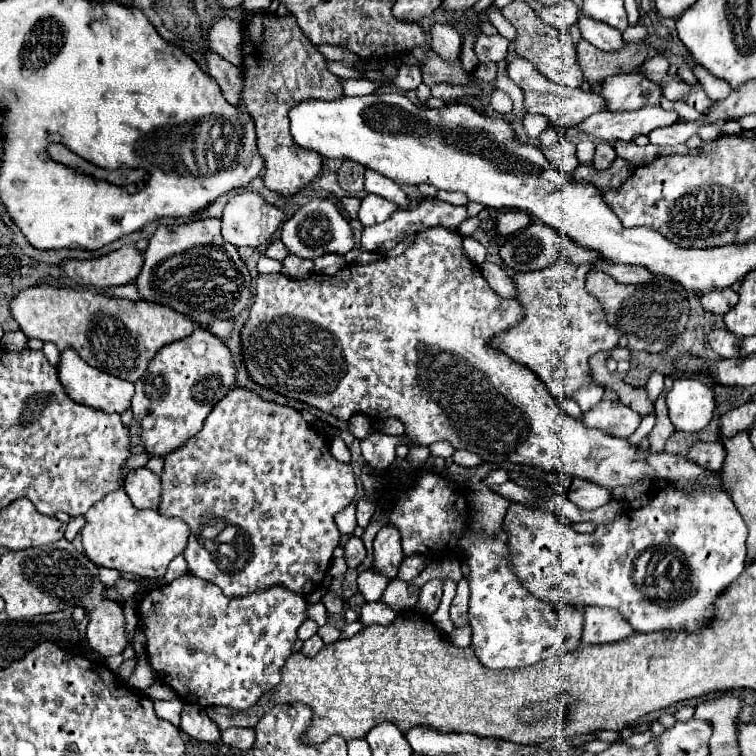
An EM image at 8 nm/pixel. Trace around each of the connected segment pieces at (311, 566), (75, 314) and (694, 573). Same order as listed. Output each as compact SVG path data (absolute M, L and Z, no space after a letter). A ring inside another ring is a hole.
M235 388L231 390L227 396L223 396L219 400L219 404L215 404L215 408L211 410L211 414L207 416L207 424L203 426L203 432L199 432L199 436L195 436L195 440L187 442L179 452L171 452L171 456L165 456L165 470L163 470L163 498L161 498L161 506L159 506L159 512L161 514L171 514L171 516L177 516L181 520L185 520L189 526L191 526L191 534L189 534L189 544L183 552L187 564L189 564L189 572L219 586L223 590L223 594L227 598L241 598L241 596L247 596L251 592L257 592L257 590L267 590L267 588L273 588L273 586L283 586L299 596L309 596L313 590L317 590L321 586L321 582L325 580L327 576L327 570L329 570L329 564L331 564L331 556L333 556L333 550L335 546L339 544L339 530L333 522L333 516L343 510L347 504L353 502L353 496L355 496L355 476L353 476L353 468L351 464L345 464L345 462L337 462L331 452L329 452L329 442L311 426L303 420L301 412L289 408L289 406L281 406L281 404L273 404L273 402L265 402L261 400L259 396L255 396L253 392L247 392L243 388ZM223 520L225 524L233 524L239 528L241 532L241 538L233 538L233 542L227 546L227 544L219 544L217 540L205 540L203 538L203 528L209 526L209 524L215 524Z
M35 286L15 292L9 302L11 316L27 338L53 342L59 350L75 348L93 368L127 382L137 382L159 348L187 338L195 330L189 316L155 302L133 302L127 298L107 298L95 290Z
M665 488L655 494L643 508L625 510L615 524L597 526L593 534L579 534L557 520L557 514L529 510L513 502L505 514L509 534L511 568L525 588L541 600L567 600L575 608L609 606L627 616L637 632L685 630L699 632L715 620L715 600L745 570L747 558L747 524L727 492L719 496L679 496Z

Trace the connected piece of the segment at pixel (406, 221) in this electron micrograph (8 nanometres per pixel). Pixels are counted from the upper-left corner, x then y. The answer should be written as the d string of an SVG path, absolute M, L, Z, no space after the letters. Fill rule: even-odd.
M409 198L409 200L411 200L411 206L409 206L409 208L397 208L385 222L375 224L375 226L363 230L363 238L361 238L363 250L367 250L367 252L383 250L383 252L385 252L385 250L393 248L399 240L403 240L405 234L407 234L407 238L409 238L409 236L413 236L415 232L419 232L419 230L423 230L423 228L431 228L431 226L443 226L443 228L447 228L447 230L457 230L457 226L459 226L463 220L469 218L467 206L453 206L453 204L447 204L447 202L439 200L439 198L421 198L421 200Z

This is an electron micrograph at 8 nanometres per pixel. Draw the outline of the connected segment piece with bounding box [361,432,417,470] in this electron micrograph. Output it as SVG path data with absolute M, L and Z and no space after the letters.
M373 432L369 438L361 440L361 450L365 462L375 470L387 470L389 464L395 460L395 448L399 444L405 446L417 446L415 440L411 440L407 434L401 436L387 436L381 432Z

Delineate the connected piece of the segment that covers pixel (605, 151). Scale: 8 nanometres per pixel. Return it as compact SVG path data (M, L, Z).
M599 142L595 148L595 158L593 158L593 168L595 170L607 170L615 160L615 150L609 142Z

